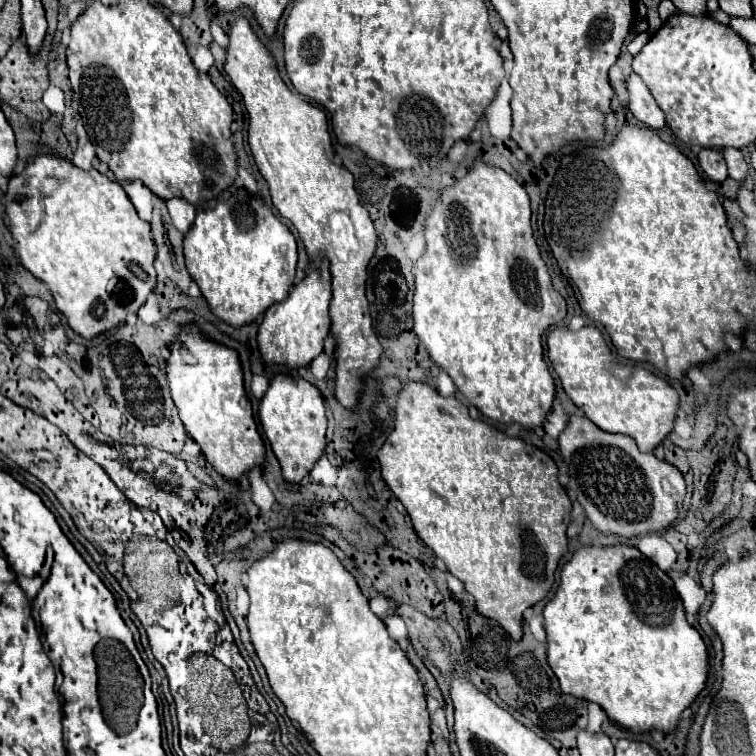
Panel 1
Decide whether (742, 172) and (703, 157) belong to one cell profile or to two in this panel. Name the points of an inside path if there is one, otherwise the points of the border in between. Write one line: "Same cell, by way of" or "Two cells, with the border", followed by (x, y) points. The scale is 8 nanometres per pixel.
Two cells, with the border (721, 149), (724, 160), (726, 161), (728, 167), (729, 176)

